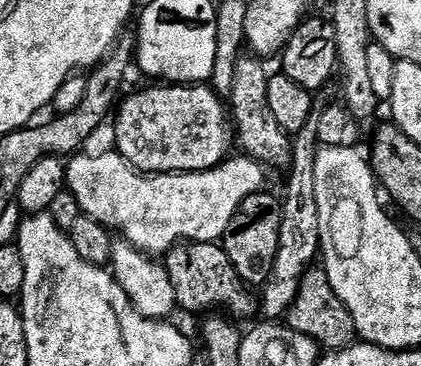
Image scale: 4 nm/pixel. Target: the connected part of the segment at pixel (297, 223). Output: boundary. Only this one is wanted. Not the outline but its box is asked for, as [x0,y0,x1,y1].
[262,91,332,320]

